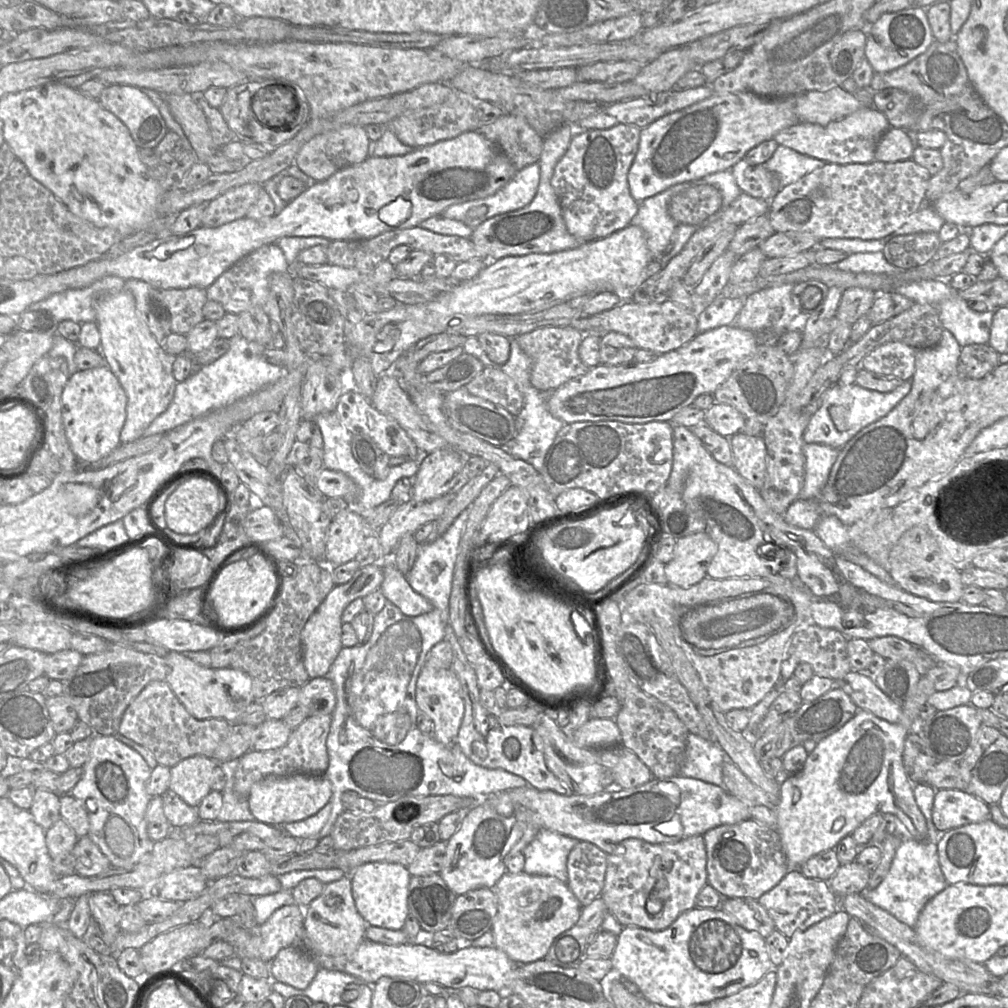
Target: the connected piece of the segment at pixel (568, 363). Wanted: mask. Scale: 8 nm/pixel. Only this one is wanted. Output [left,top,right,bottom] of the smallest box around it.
[515,326,591,392]

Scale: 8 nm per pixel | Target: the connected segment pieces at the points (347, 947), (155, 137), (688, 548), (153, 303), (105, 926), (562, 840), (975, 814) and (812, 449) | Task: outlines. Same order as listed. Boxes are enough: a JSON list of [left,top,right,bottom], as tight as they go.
[[304,876,367,957],[97,85,168,149],[665,532,717,588],[124,279,171,344],[89,892,121,946],[522,829,580,883],[932,789,990,831],[798,443,840,500]]

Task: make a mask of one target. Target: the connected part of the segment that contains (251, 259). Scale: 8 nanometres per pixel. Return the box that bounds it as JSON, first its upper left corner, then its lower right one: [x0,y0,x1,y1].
[206,243,288,315]

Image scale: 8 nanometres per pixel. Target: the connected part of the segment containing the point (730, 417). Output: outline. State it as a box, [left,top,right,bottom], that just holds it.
[704,403,746,438]

